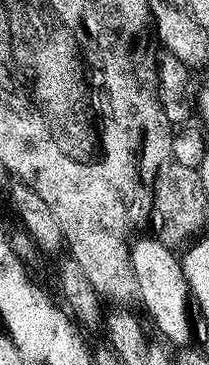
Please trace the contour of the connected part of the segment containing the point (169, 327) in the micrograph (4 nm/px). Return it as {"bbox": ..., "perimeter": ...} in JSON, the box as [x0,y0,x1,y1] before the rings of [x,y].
{"bbox":[129,235,191,347],"perimeter":[[[149,235],[149,237],[139,238],[137,242],[134,240],[130,244],[129,262],[135,273],[136,296],[141,297],[141,305],[149,312],[154,327],[166,337],[164,340],[170,346],[171,344],[173,347],[188,346],[191,299],[178,254],[170,246],[158,241],[156,236]]]}

